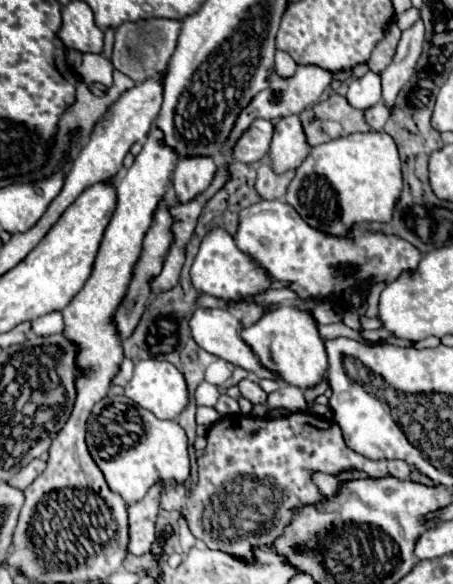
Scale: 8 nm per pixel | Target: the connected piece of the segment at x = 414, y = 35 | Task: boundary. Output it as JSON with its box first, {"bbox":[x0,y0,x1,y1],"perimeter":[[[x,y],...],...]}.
{"bbox":[382,20,424,108],"perimeter":[[[416,20],[408,30],[402,32],[396,54],[388,64],[388,68],[382,72],[382,98],[388,108],[394,104],[394,98],[400,92],[400,88],[410,80],[414,66],[420,58],[422,44],[424,44],[424,24],[422,20]]]}

